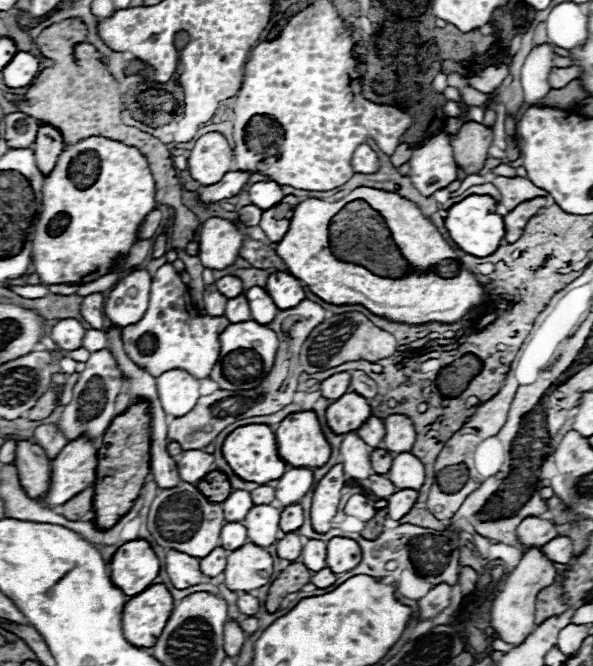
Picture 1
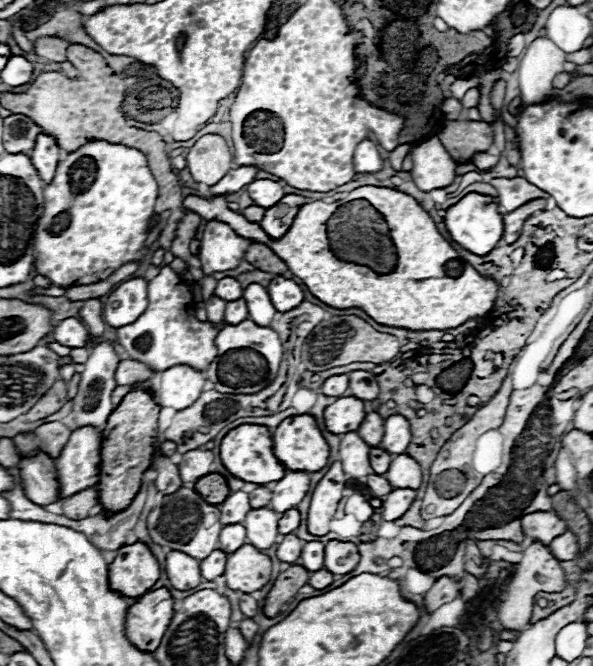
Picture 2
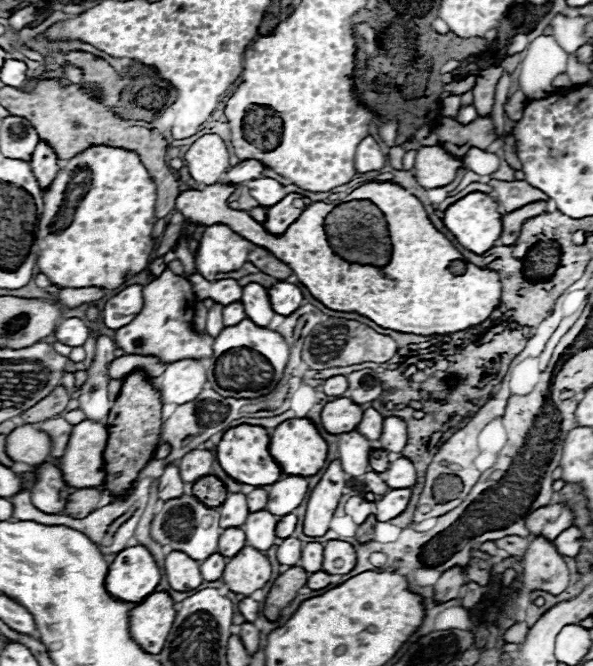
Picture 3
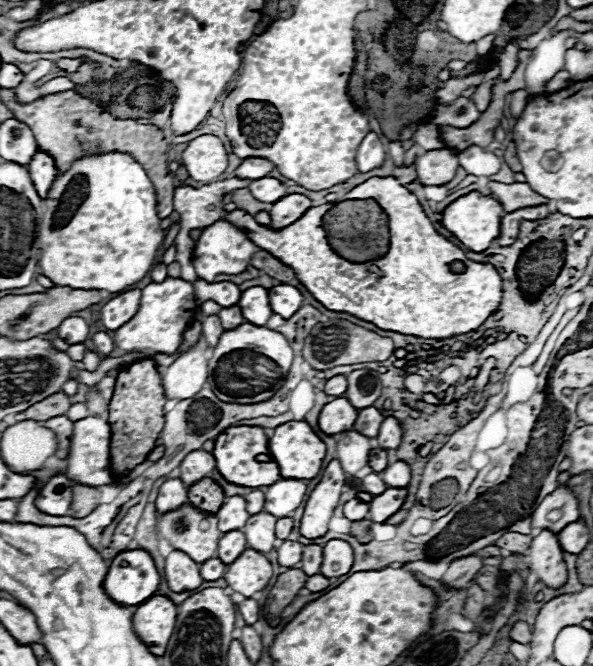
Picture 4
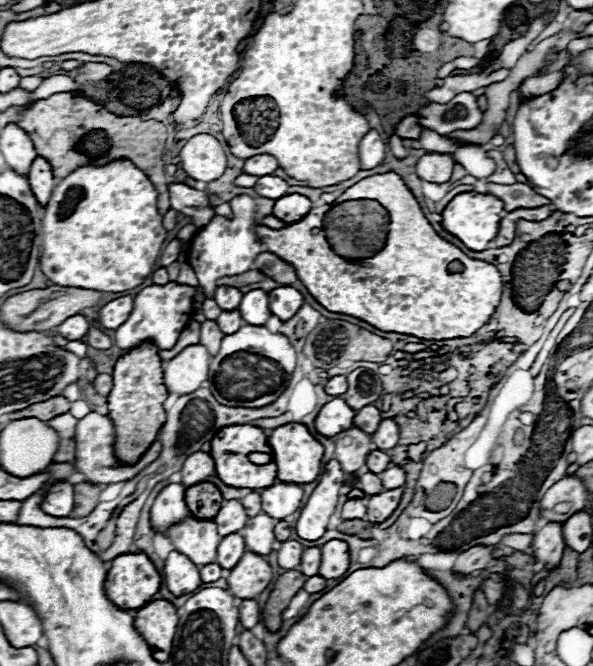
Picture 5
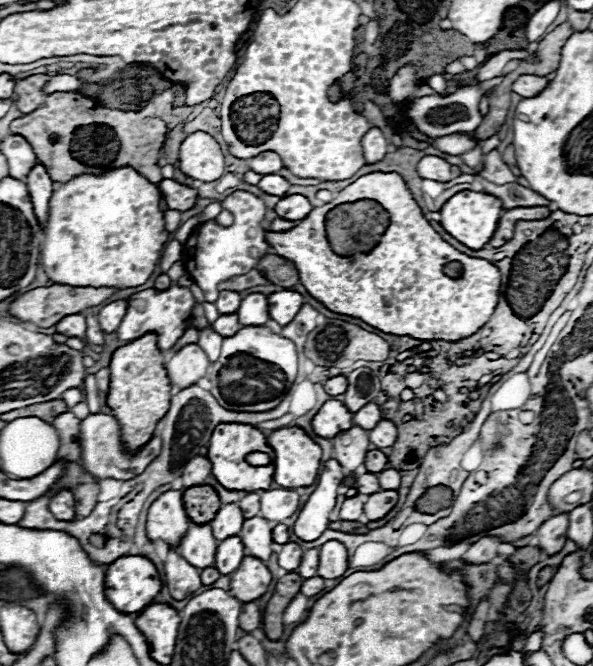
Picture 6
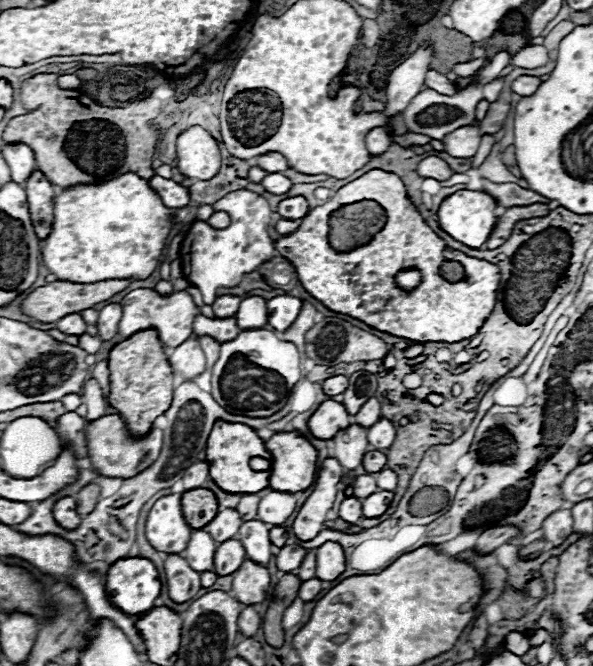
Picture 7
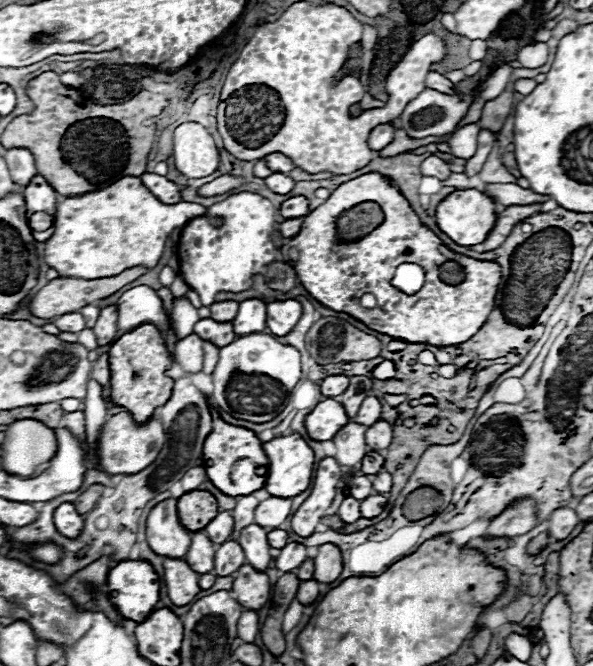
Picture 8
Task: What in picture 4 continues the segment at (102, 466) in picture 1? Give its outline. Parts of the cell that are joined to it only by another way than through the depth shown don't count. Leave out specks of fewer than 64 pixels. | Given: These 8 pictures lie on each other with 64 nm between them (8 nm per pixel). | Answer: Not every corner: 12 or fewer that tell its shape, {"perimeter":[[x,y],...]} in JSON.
{"perimeter":[[152,358],[120,368],[108,414],[110,460],[124,476],[164,428]]}

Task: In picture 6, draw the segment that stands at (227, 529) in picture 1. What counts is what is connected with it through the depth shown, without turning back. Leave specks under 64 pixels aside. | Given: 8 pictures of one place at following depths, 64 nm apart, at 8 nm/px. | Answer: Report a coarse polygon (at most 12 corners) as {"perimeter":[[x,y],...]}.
{"perimeter":[[238,536],[218,544],[214,568],[232,574],[246,552]]}

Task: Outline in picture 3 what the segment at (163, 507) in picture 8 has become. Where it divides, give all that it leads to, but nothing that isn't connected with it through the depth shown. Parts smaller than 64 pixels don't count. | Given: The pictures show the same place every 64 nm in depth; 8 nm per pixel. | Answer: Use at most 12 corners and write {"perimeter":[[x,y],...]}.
{"perimeter":[[168,466],[158,480],[162,502],[182,496],[176,466]]}

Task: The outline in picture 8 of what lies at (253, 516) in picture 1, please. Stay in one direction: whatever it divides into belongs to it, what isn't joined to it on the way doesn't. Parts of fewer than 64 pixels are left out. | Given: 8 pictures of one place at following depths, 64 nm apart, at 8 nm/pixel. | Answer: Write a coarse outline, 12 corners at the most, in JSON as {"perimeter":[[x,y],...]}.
{"perimeter":[[250,524],[242,530],[246,564],[266,572],[272,556],[268,528]]}

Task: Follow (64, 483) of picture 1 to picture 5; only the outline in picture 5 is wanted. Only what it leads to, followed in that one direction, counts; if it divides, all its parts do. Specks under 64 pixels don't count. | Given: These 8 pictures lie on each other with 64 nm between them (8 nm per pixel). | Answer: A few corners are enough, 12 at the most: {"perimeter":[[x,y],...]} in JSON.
{"perimeter":[[90,412],[76,424],[74,466],[92,484],[124,482],[160,456],[132,466],[114,454],[114,424]]}

